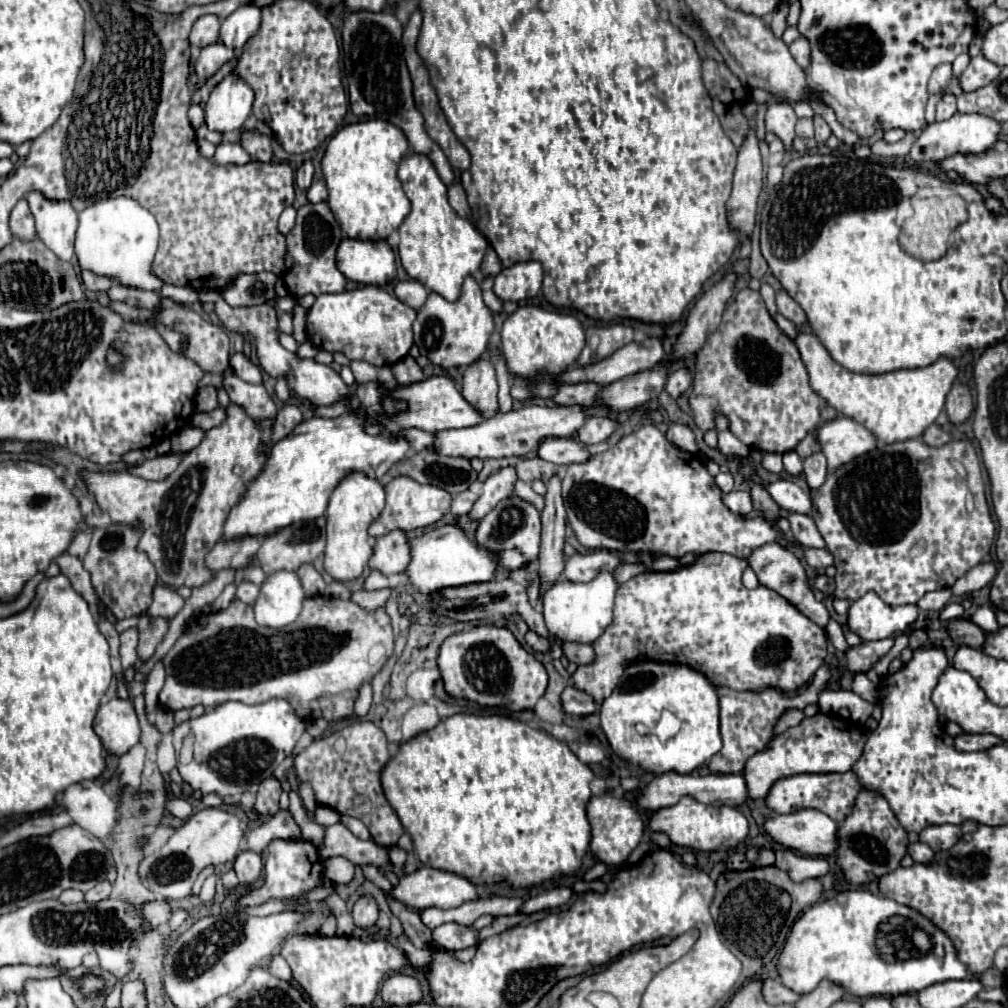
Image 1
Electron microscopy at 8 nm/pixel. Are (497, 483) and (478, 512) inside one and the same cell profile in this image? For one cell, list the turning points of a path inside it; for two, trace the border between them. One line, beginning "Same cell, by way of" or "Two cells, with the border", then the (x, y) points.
Same cell, by way of (482, 504)

